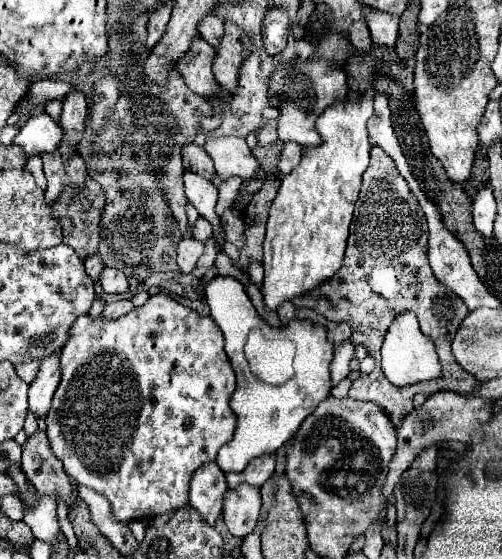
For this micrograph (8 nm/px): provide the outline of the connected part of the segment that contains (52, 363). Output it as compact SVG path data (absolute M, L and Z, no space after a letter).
M58 348L58 352L52 352L50 356L46 356L46 360L40 360L38 376L30 384L28 406L36 414L36 418L48 412L60 376L62 376L62 368L60 368L60 348Z

